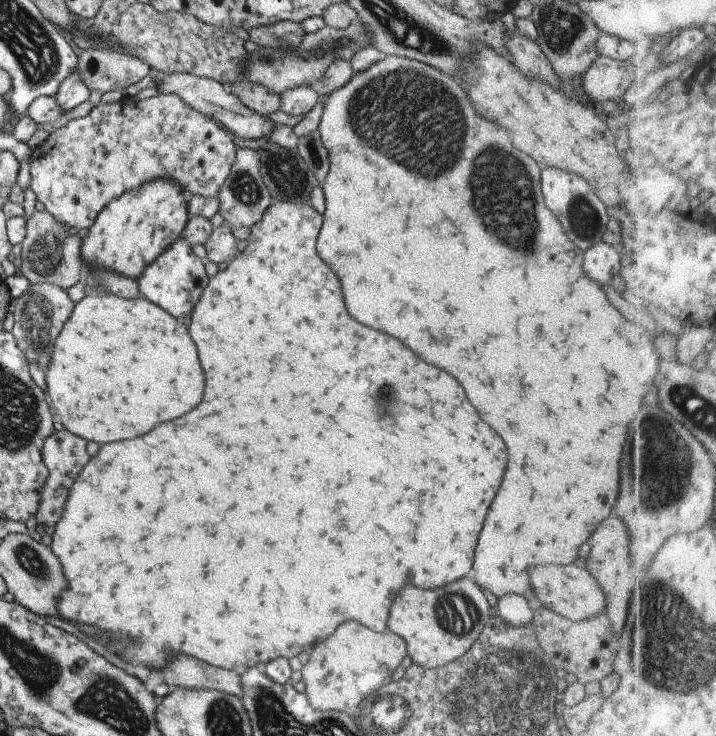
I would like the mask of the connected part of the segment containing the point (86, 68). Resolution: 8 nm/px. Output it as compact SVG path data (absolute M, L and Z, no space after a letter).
M86 49L77 64L81 81L92 91L124 92L128 86L140 82L150 72L148 63L132 55L110 49Z

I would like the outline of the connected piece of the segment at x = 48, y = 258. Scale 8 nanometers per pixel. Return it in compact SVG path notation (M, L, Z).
M36 211L32 218L27 220L27 231L21 246L20 270L32 285L50 283L66 291L70 286L82 281L84 276L81 259L82 240L76 235L68 234L67 229L66 225L58 224L48 211Z

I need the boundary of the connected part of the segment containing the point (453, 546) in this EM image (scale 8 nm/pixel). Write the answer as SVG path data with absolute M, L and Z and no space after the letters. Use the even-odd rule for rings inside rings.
M275 201L273 202L262 215L262 218L250 227L250 235L248 238L247 248L236 255L236 258L227 264L227 268L219 270L216 276L209 278L205 291L202 293L201 299L197 302L197 306L191 312L192 322L188 327L190 330L190 336L198 348L198 356L200 356L200 362L202 362L202 368L204 368L204 374L206 374L206 392L204 392L204 398L202 402L198 404L198 408L194 408L192 412L188 412L186 416L178 418L178 420L172 420L172 422L166 422L166 424L160 424L158 428L154 428L152 432L148 432L146 436L140 436L140 438L134 438L134 440L122 440L122 442L114 442L114 444L106 444L100 448L100 452L88 461L88 464L83 468L79 477L75 480L75 483L71 486L63 515L55 526L55 533L53 535L53 544L51 551L60 559L63 573L69 582L69 586L65 589L62 595L61 601L58 605L59 616L62 619L71 621L73 624L82 623L92 626L98 626L102 630L110 630L114 634L114 640L110 642L110 646L106 646L110 652L115 653L126 662L131 664L138 664L139 666L148 666L150 670L160 670L165 667L166 660L170 659L168 656L176 654L176 652L184 652L184 654L190 654L202 662L223 668L236 671L241 675L246 669L252 668L254 665L260 664L260 662L267 663L278 657L284 657L290 659L293 656L297 656L300 652L308 652L315 647L316 643L319 643L323 638L330 636L342 622L346 620L356 620L360 624L364 624L366 628L373 630L374 632L381 633L387 629L388 622L388 610L390 610L390 604L396 596L396 592L412 582L420 588L438 588L438 586L444 586L450 584L462 576L466 576L472 568L472 558L474 558L474 548L476 548L476 540L478 540L478 534L482 530L482 522L488 514L488 508L502 484L502 476L504 476L504 470L506 470L506 446L502 442L502 438L488 426L484 424L484 420L478 416L476 408L466 400L466 394L464 390L460 388L458 380L454 376L450 376L448 372L444 370L436 370L434 366L428 366L424 360L414 360L412 362L412 352L400 342L400 340L394 340L392 336L386 336L382 332L376 332L372 328L366 328L362 324L358 324L356 320L348 318L348 312L346 312L346 304L342 300L342 288L340 288L340 282L336 278L336 274L322 262L322 258L316 254L316 243L320 228L323 223L323 215L321 215L315 208L312 208L310 203L298 204L298 202L286 202ZM426 418L432 420L436 418L436 424L440 422L442 426L426 426Z

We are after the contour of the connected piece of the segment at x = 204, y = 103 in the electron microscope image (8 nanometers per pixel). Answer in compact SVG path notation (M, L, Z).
M192 73L171 74L166 76L160 83L154 83L158 94L177 94L196 112L201 112L218 124L227 128L228 132L245 139L259 139L268 137L275 125L274 122L266 120L264 115L259 115L246 108L242 101L232 92L229 92L226 85L208 77L197 77Z

